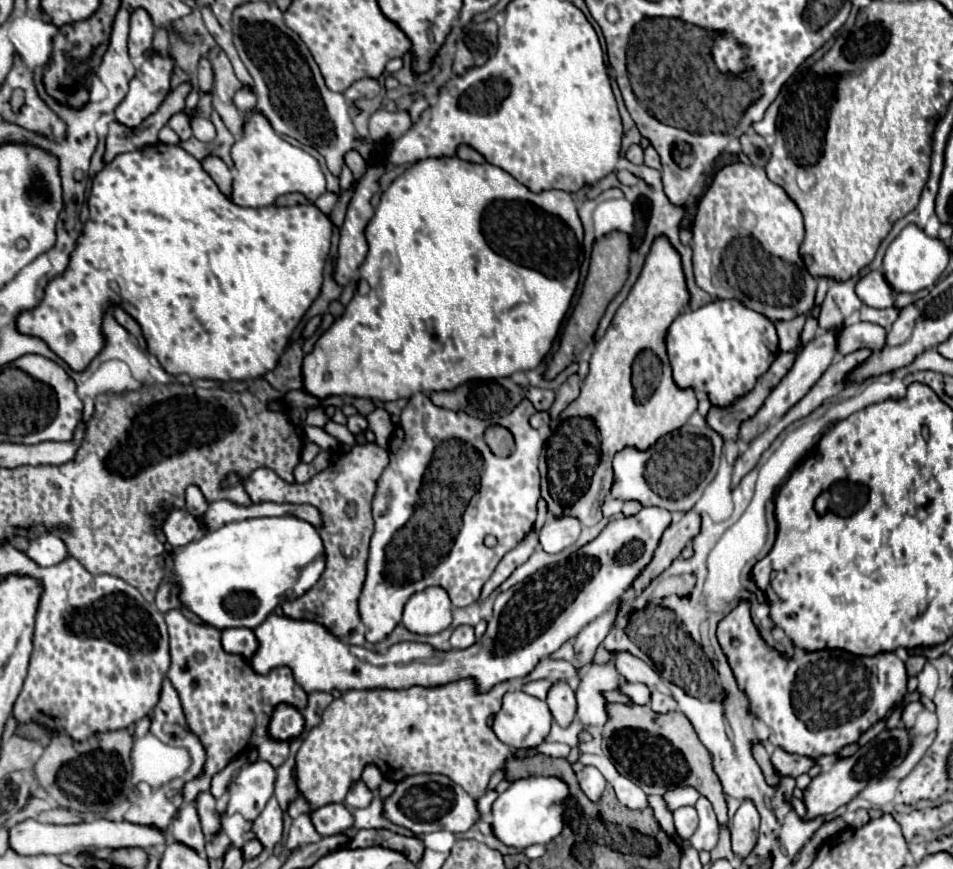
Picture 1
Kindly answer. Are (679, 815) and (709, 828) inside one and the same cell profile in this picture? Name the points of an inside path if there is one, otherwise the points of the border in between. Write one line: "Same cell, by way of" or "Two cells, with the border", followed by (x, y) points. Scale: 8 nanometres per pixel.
Two cells, with the border (689, 840), (695, 834), (695, 831), (698, 827), (698, 814), (696, 814), (696, 809), (694, 806)

